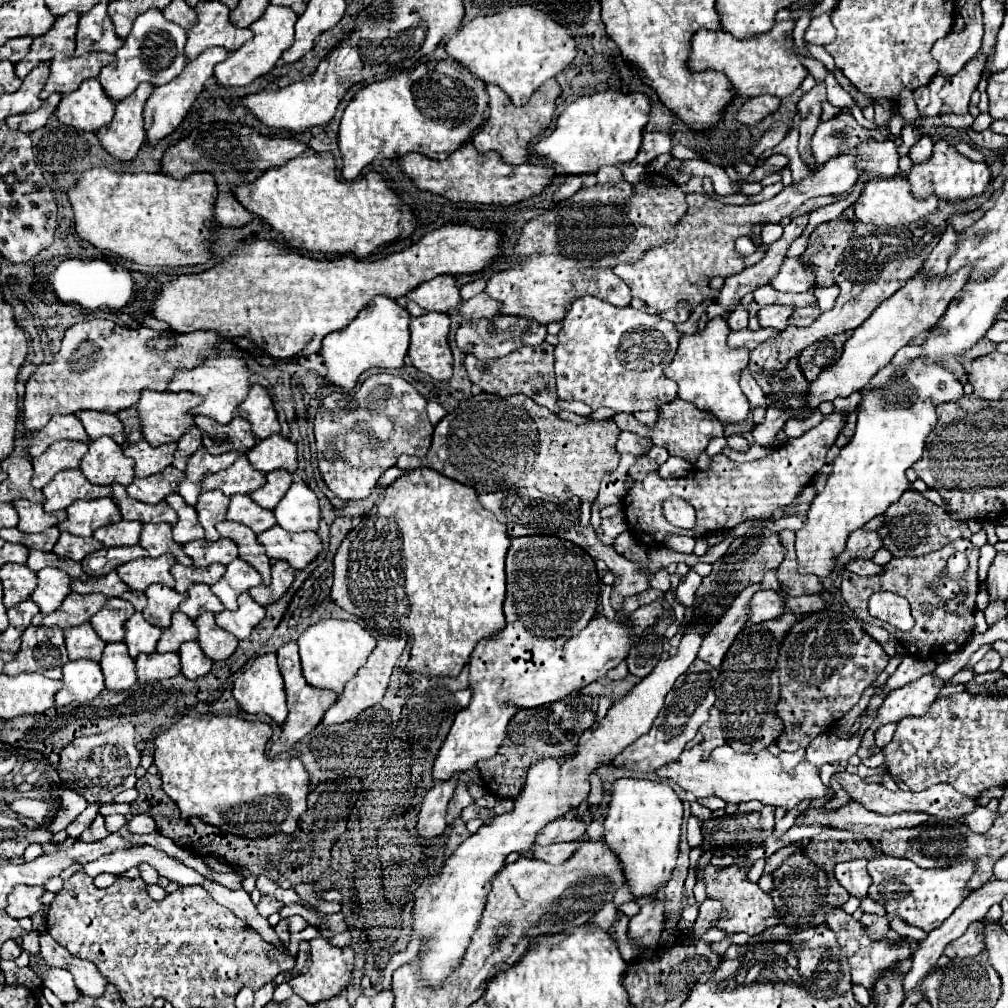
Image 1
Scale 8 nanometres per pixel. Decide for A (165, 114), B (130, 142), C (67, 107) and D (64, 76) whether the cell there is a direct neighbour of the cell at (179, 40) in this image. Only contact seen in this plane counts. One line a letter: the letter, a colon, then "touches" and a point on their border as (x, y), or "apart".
A: touches (173, 78)
B: touches (135, 89)
C: touches (104, 91)
D: touches (107, 64)

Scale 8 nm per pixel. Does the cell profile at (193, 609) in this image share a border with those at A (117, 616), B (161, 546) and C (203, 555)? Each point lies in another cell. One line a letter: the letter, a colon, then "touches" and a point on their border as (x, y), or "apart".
A: apart
B: apart
C: apart

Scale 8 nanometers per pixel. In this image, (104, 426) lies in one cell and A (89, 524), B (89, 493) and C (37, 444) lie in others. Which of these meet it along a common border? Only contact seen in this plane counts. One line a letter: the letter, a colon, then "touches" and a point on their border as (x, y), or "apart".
A: apart
B: apart
C: touches (83, 427)

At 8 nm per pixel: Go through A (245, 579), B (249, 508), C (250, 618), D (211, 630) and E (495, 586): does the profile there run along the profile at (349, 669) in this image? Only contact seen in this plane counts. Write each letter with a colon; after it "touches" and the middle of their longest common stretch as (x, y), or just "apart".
A: apart
B: apart
C: apart
D: apart
E: touches (367, 628)

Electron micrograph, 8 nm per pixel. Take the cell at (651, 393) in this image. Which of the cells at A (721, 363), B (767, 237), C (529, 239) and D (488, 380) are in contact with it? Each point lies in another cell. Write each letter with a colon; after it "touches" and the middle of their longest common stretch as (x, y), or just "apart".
A: touches (669, 364)
B: apart
C: touches (598, 298)
D: touches (555, 372)

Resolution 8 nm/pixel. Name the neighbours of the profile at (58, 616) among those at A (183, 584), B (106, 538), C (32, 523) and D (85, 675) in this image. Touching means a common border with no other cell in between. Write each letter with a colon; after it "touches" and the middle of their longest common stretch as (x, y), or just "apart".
A: apart
B: apart
C: apart
D: apart

